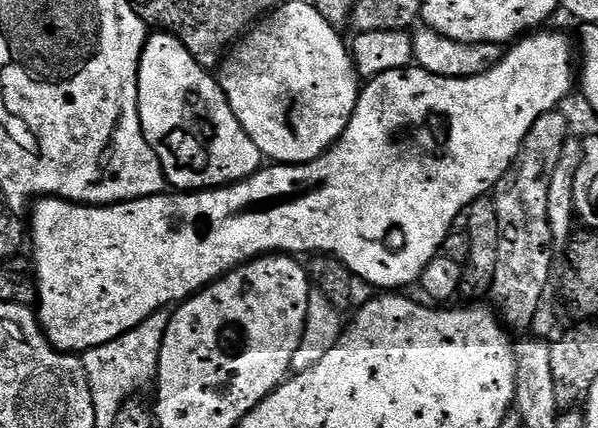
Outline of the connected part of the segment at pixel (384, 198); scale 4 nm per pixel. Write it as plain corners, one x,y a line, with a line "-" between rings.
532,32
518,39
496,66
491,66
477,76
446,78
431,74
427,70
408,68
385,72
370,79
359,91
359,99
345,132
324,154
311,162
271,164
260,169
253,177
246,178
244,182
232,182
229,186
220,186
214,190
164,192
148,198
138,198
132,202
114,202
112,206
85,206
81,202
67,202
64,198
38,199
30,211
32,214
31,226
29,222
29,246
31,242
32,248
35,249
33,265
35,283
39,289
37,317
47,339
56,350
64,352
86,352
99,345
109,344
123,333
137,328
151,314
186,302
191,295
198,294
215,279
222,278
230,270
235,270
247,262
254,262
265,254
330,256
344,262
358,281
368,282
372,288
378,288
380,291
395,292
403,288
399,286
414,287
427,265
440,257
443,242
447,235
452,233
454,226
451,225
458,218
460,221
464,211
477,199
490,195
499,185
499,181
507,175
529,128
533,128
533,124
537,124
541,116
564,105
562,102
571,90
571,42
563,34
543,33
547,32

